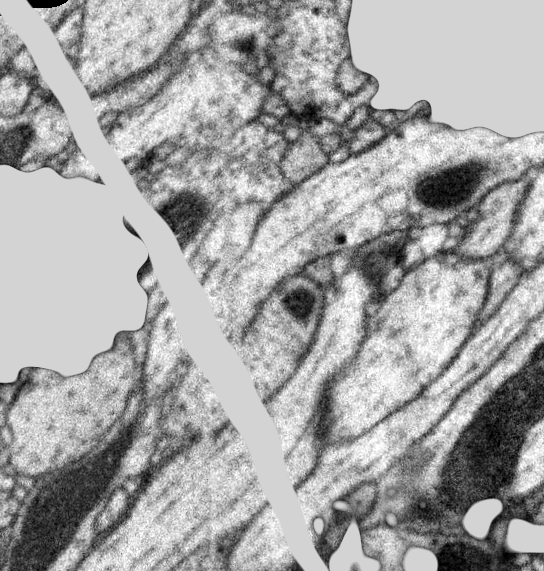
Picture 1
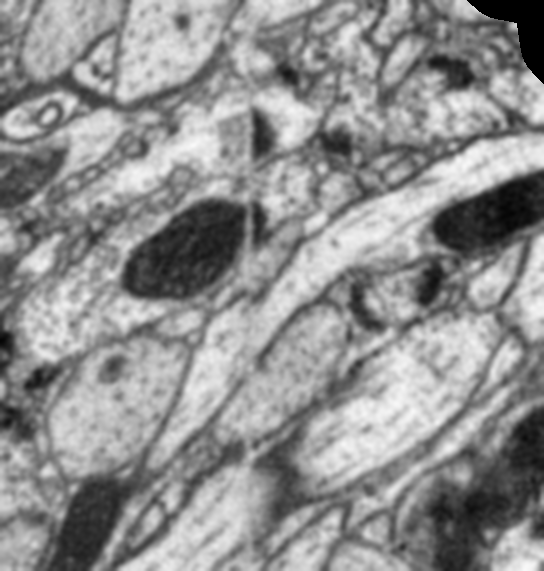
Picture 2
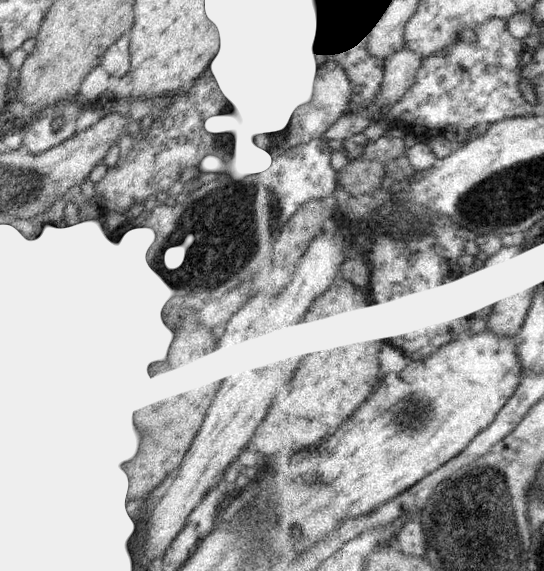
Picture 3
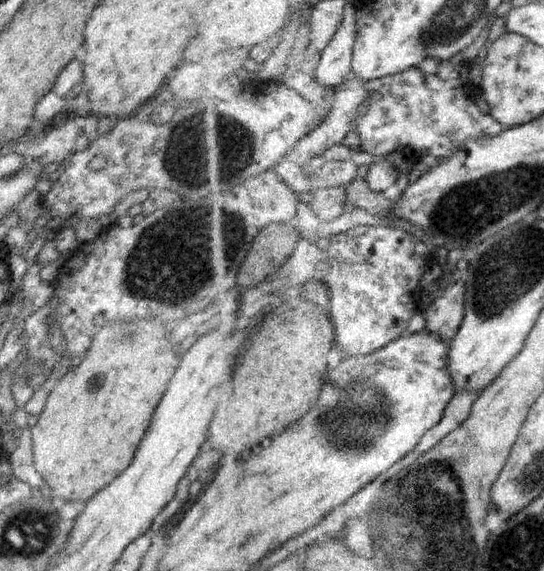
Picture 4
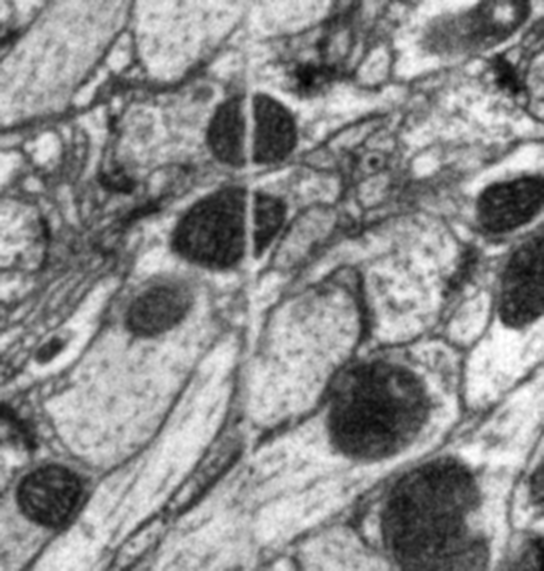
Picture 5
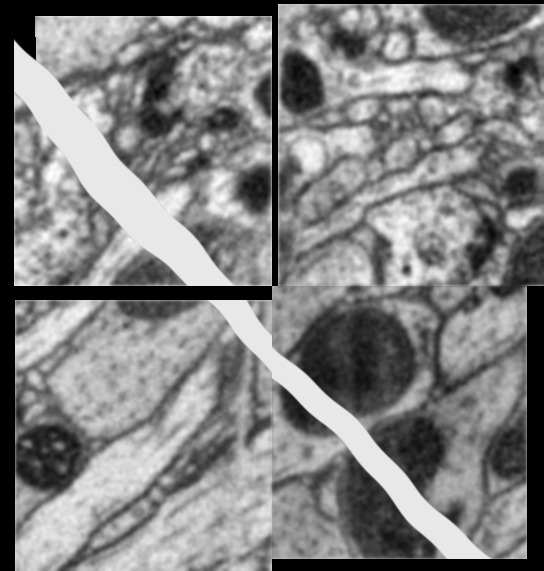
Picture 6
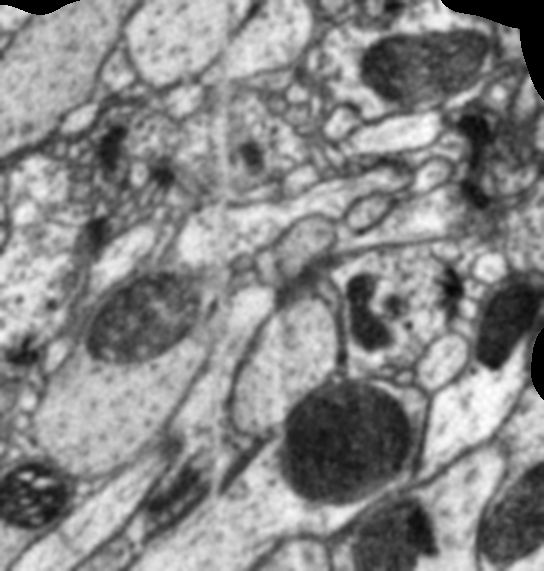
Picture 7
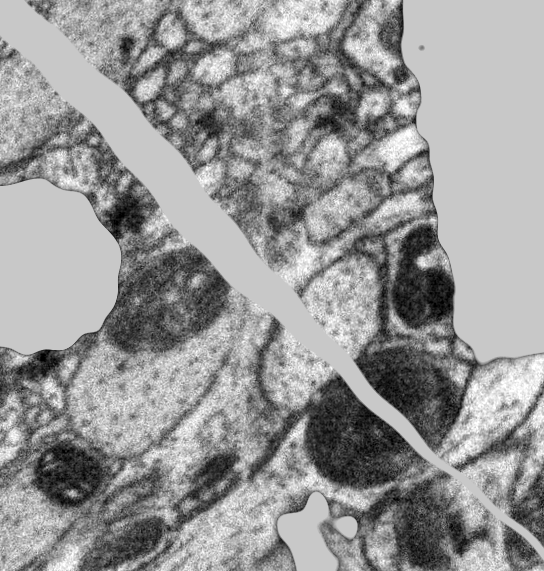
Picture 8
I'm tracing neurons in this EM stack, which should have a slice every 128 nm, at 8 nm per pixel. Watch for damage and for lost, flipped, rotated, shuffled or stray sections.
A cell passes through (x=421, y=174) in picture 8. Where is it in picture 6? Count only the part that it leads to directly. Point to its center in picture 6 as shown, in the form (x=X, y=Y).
(x=401, y=156)

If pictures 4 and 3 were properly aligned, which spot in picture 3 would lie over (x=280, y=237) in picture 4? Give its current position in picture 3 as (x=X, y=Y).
(x=324, y=207)

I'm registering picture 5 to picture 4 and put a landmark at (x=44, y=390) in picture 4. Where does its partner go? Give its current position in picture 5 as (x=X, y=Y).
(x=67, y=362)

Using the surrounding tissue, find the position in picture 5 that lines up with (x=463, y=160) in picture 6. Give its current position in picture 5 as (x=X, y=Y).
(x=447, y=186)

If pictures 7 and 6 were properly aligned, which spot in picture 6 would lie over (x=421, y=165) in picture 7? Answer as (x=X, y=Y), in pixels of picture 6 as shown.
(x=465, y=113)

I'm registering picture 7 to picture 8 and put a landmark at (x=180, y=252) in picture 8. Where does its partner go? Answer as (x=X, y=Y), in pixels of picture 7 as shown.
(x=167, y=259)

